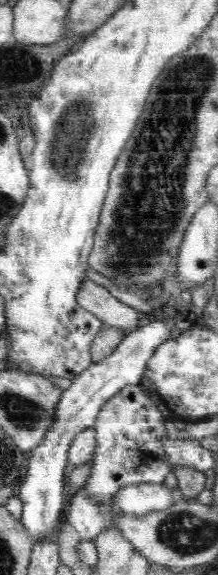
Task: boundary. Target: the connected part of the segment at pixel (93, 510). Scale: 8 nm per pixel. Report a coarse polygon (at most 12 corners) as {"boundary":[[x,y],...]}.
{"boundary":[[74,495],[66,521],[82,540],[106,528],[98,506]]}

